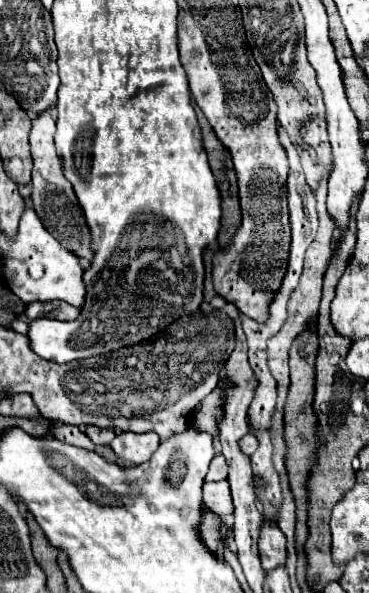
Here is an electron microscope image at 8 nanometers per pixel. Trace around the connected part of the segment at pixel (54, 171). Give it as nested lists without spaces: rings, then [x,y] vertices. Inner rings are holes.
[[[43,111],[33,119],[33,129],[29,137],[31,145],[31,155],[33,155],[33,207],[39,219],[43,221],[45,229],[71,253],[85,261],[93,261],[93,249],[91,249],[91,231],[89,225],[85,223],[85,215],[81,211],[81,205],[77,203],[77,197],[73,193],[71,183],[65,179],[61,171],[61,159],[55,153],[53,145],[53,135],[55,135],[55,111]]]

